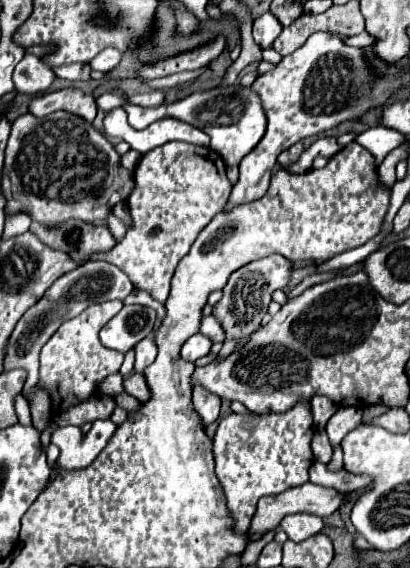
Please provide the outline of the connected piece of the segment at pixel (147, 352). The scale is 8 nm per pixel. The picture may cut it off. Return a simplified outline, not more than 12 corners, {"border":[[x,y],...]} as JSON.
{"border":[[144,338],[134,346],[134,372],[150,366],[156,358],[152,338]]}

